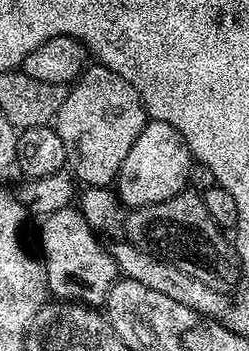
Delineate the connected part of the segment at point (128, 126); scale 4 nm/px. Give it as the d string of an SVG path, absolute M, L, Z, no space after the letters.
M92 63L69 88L62 107L58 107L56 112L54 128L58 131L58 139L62 139L62 147L66 147L67 168L77 182L85 186L111 186L120 175L120 168L130 147L134 147L134 139L142 135L149 120L138 91L126 79L122 79L122 75L107 69L104 65Z

